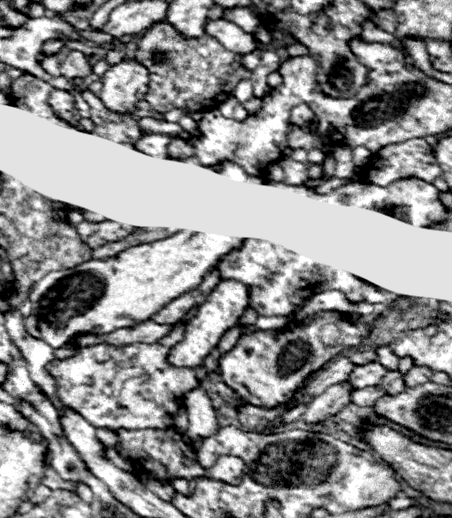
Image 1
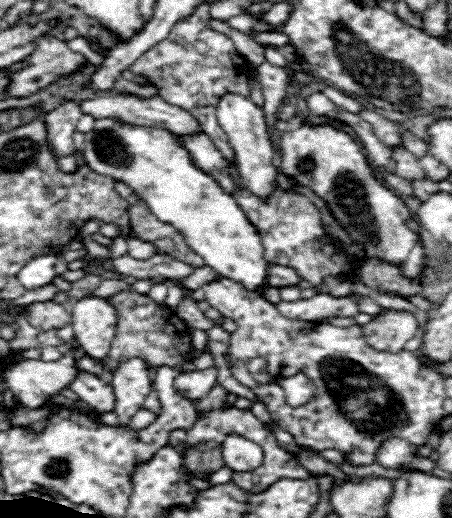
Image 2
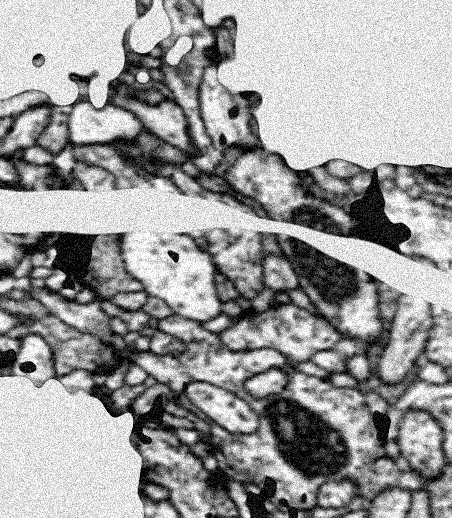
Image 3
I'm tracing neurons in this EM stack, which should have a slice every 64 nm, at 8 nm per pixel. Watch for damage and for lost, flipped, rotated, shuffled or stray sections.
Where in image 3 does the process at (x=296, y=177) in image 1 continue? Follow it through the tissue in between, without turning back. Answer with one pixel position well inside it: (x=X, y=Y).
(x=226, y=291)

